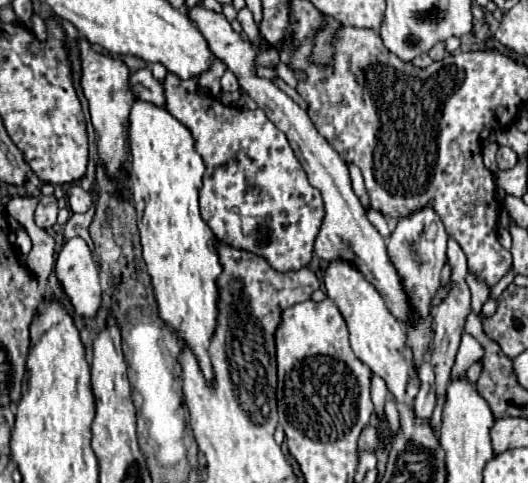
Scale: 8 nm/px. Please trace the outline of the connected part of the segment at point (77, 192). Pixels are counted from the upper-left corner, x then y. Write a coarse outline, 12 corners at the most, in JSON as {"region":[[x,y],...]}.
{"region":[[81,186],[69,188],[69,206],[85,214],[93,206],[93,198]]}

